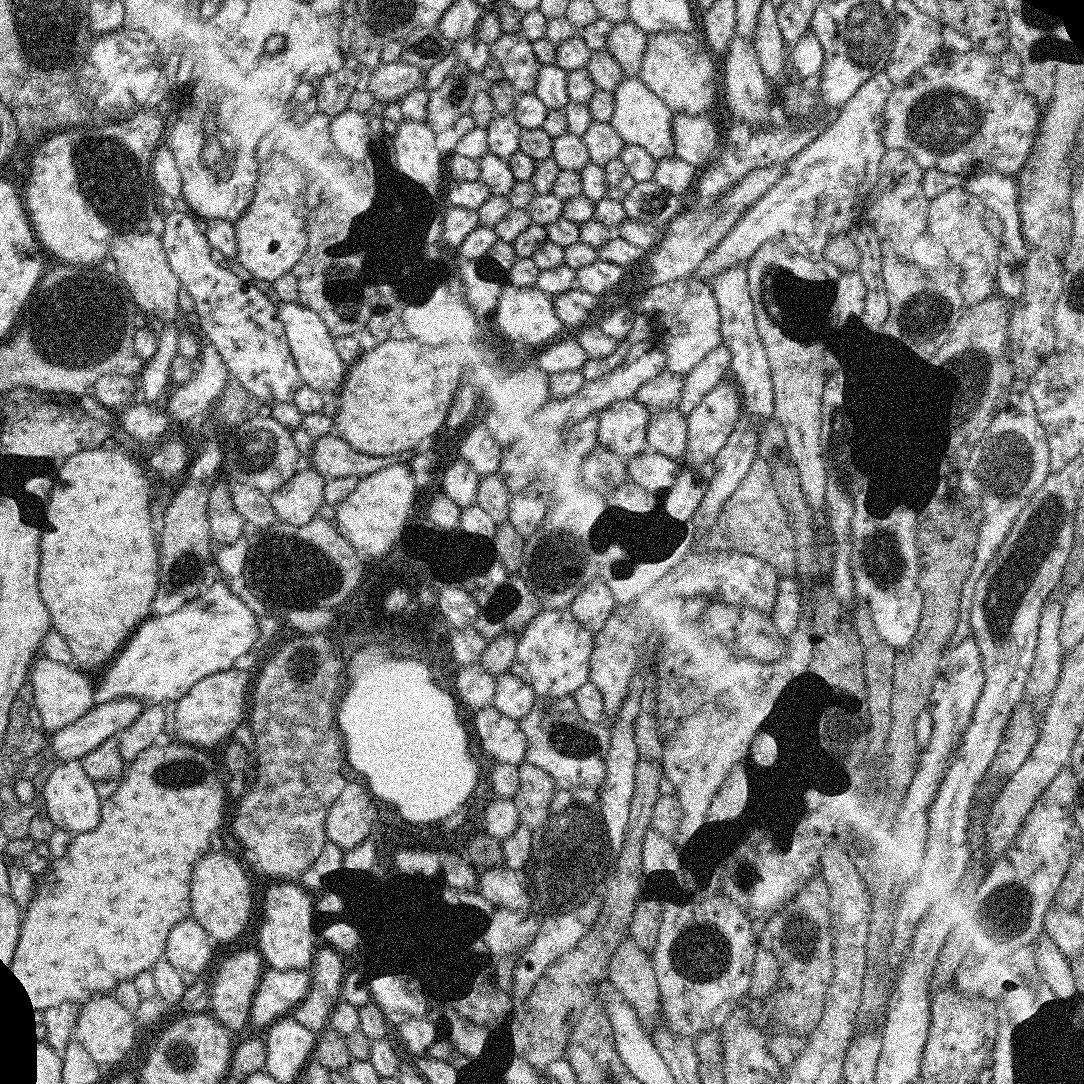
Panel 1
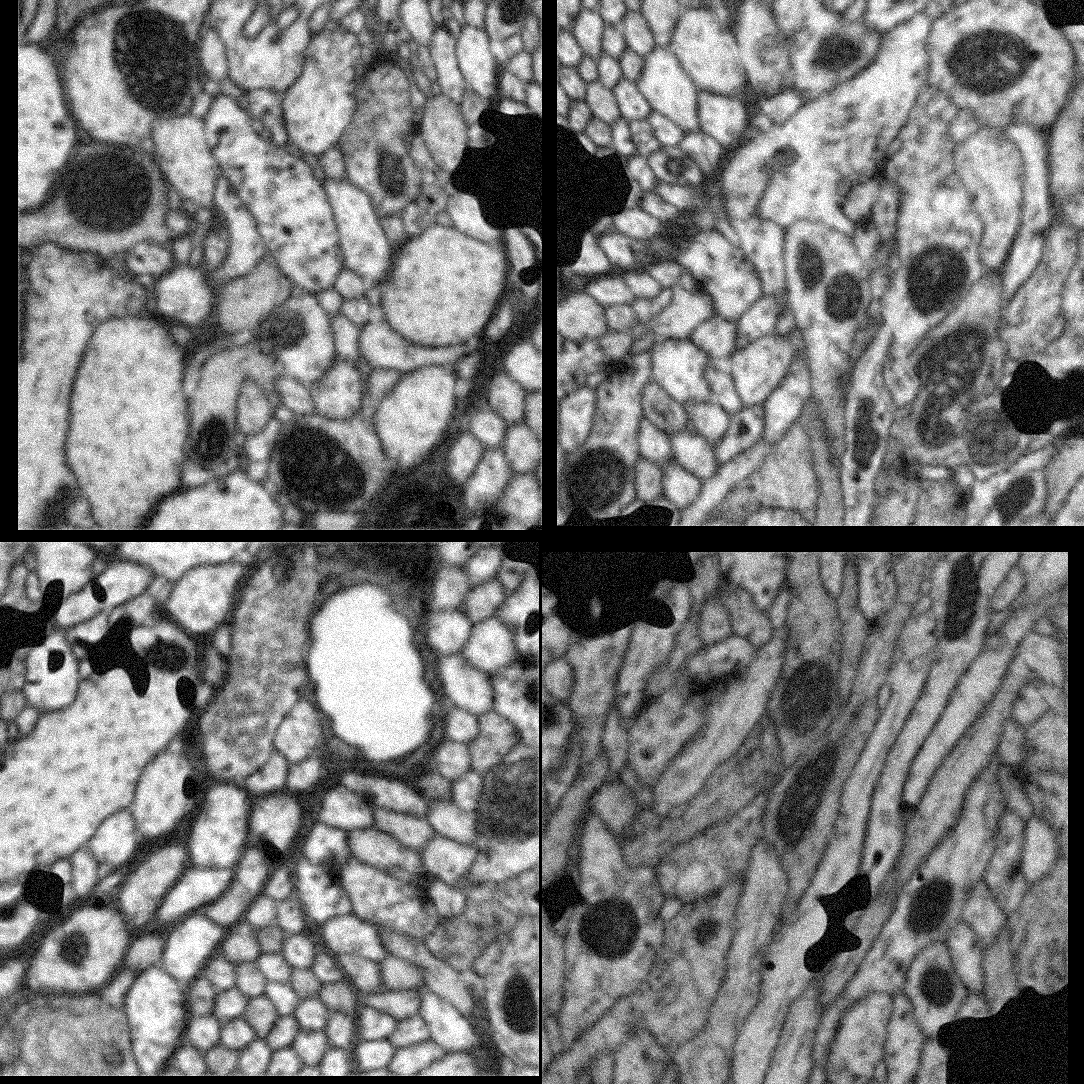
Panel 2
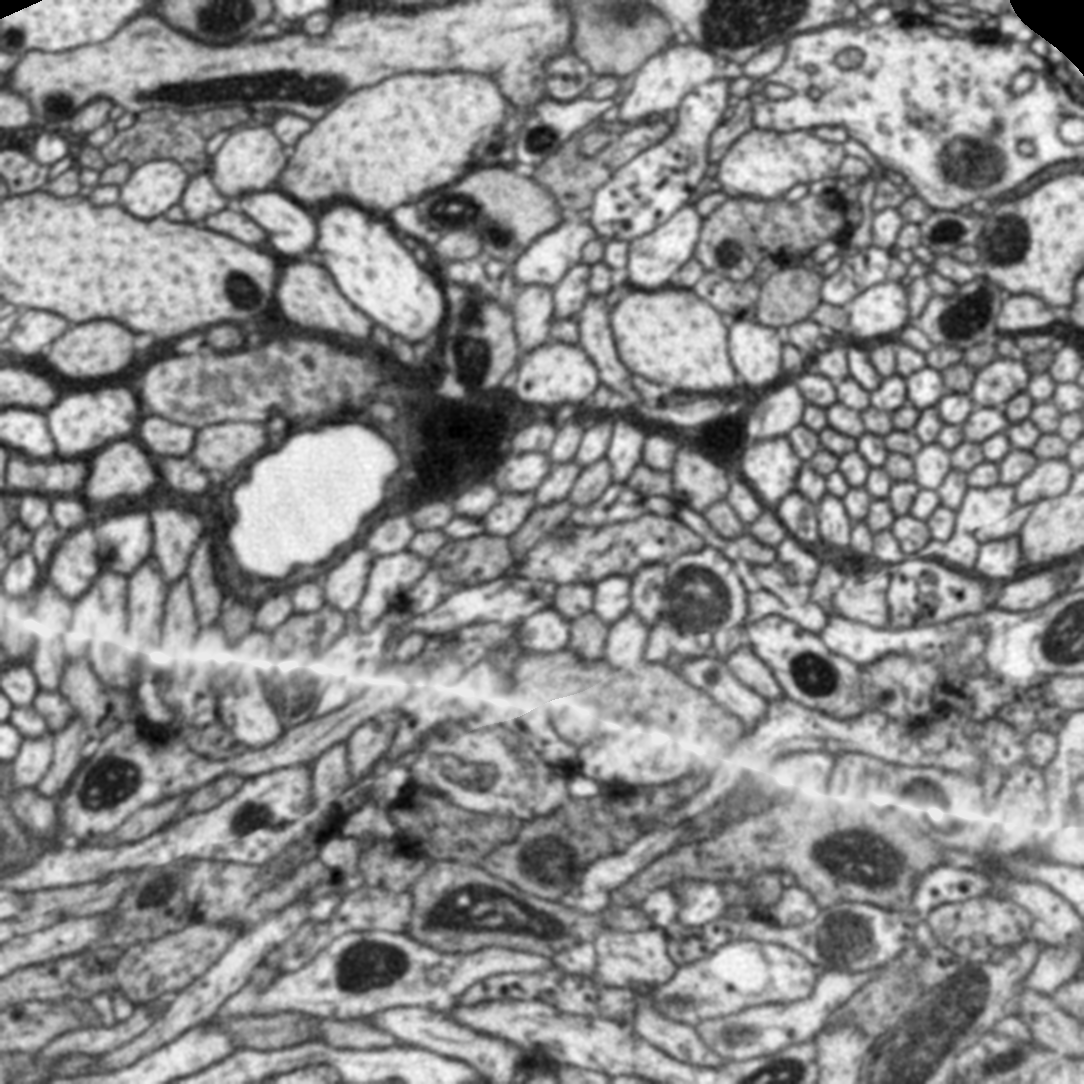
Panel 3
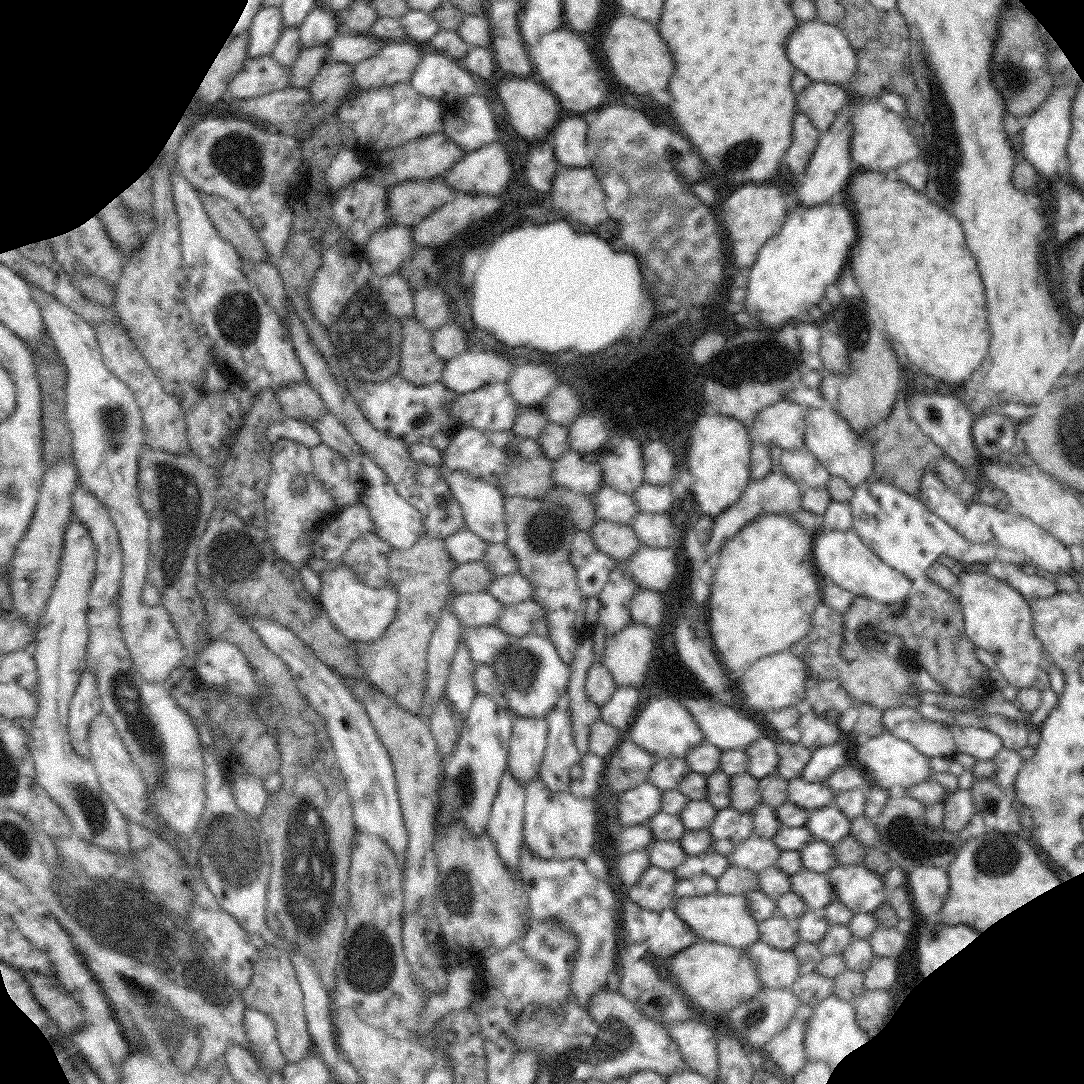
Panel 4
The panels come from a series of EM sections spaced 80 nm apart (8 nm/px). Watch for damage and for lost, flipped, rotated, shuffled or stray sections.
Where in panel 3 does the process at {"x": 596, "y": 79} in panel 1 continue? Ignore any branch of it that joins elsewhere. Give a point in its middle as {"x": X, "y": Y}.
{"x": 1017, "y": 464}

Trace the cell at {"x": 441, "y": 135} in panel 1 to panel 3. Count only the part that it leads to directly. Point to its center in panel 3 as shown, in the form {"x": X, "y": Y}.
{"x": 966, "y": 319}

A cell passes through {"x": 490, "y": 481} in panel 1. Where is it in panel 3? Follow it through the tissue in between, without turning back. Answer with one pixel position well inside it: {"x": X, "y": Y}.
{"x": 592, "y": 483}

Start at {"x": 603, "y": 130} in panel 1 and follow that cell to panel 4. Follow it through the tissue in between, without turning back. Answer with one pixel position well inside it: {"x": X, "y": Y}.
{"x": 736, "y": 881}

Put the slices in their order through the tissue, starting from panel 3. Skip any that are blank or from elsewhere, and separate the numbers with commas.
3, 4, 2, 1

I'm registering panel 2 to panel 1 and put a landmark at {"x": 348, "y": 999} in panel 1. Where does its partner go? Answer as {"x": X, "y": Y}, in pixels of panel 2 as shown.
{"x": 262, "y": 891}

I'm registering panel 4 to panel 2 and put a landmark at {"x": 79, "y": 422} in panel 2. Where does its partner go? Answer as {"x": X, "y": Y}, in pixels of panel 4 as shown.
{"x": 965, "y": 248}

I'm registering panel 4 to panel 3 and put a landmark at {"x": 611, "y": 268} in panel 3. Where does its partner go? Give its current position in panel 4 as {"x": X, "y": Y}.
{"x": 819, "y": 510}

